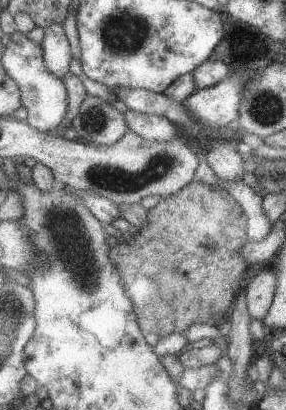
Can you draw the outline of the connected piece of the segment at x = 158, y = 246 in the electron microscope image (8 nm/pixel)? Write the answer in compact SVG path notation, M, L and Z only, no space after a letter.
M200 181L189 184L175 195L163 198L155 208L150 210L150 222L137 235L133 236L131 240L127 240L127 242L114 243L112 248L112 258L119 271L125 276L127 291L136 303L143 331L165 336L173 333L183 333L190 326L200 323L214 325L218 328L226 320L226 317L231 315L239 294L245 291L244 282L251 266L246 262L246 255L242 254L242 247L246 246L248 241L249 222L247 222L247 216L243 212L243 206L227 190L208 186L205 182Z

